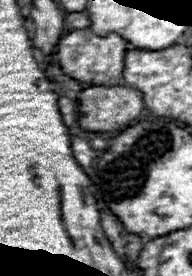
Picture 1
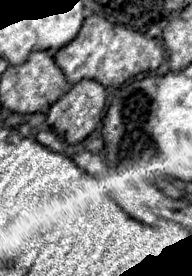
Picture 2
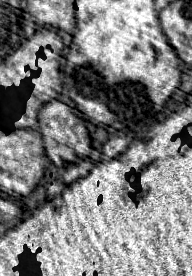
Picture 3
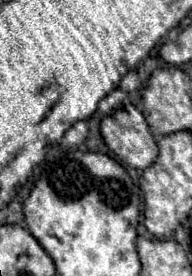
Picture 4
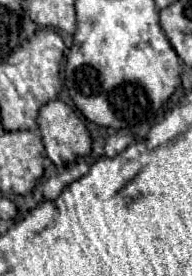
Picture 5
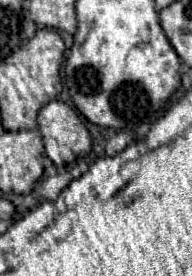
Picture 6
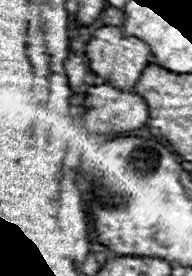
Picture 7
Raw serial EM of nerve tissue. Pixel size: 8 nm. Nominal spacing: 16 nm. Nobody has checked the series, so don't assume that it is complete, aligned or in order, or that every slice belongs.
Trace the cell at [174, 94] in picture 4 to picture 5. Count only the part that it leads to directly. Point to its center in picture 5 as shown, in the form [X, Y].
[20, 155]

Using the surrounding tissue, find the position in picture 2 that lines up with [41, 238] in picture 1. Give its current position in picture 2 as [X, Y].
[128, 245]

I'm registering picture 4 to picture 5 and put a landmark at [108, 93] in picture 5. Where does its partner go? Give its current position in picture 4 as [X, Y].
[92, 184]

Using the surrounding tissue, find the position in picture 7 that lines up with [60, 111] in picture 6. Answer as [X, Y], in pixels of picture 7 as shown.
[134, 120]

